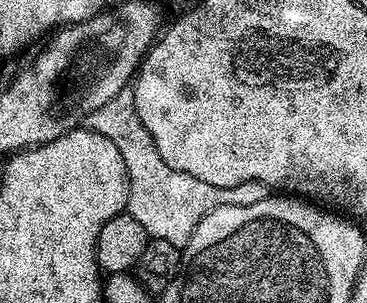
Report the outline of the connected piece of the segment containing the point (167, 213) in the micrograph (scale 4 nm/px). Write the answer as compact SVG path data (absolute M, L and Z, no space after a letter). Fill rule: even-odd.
M131 92L119 93L110 103L102 103L98 111L94 111L86 122L87 128L106 135L122 151L122 159L128 172L128 208L126 212L142 227L146 227L149 238L153 241L165 241L181 247L187 246L194 235L194 227L202 223L202 219L210 211L223 205L253 205L262 203L270 195L270 187L261 181L247 181L238 187L210 187L210 183L202 183L202 179L166 179L162 171L168 164L154 151L150 155L148 165L148 140L152 135L144 126L144 121L138 115L135 99ZM158 167L158 171L154 169Z

